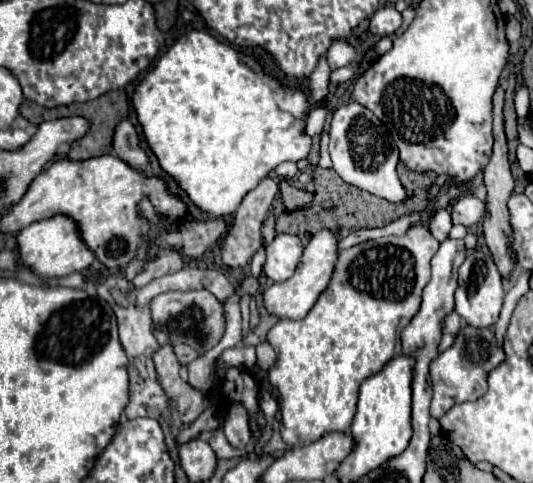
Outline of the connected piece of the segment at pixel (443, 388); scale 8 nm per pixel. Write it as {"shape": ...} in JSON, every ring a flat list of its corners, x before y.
{"shape":[[464,324,456,342,430,362,430,380,434,390,430,414,434,418,442,418,454,404,480,398,488,390,488,384,486,384,488,372,496,368,502,360,504,360,504,350,496,346,492,328,478,330]]}

